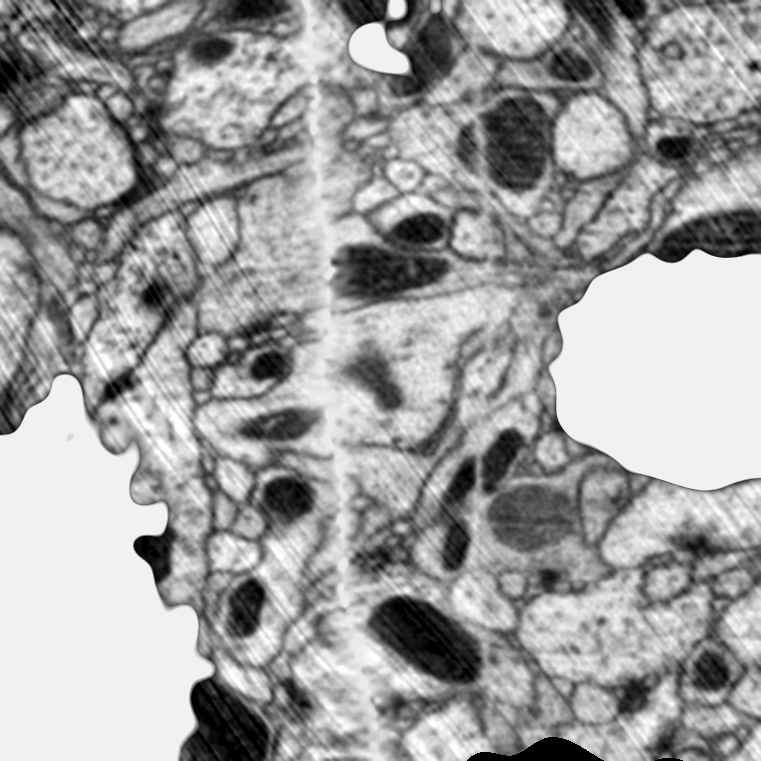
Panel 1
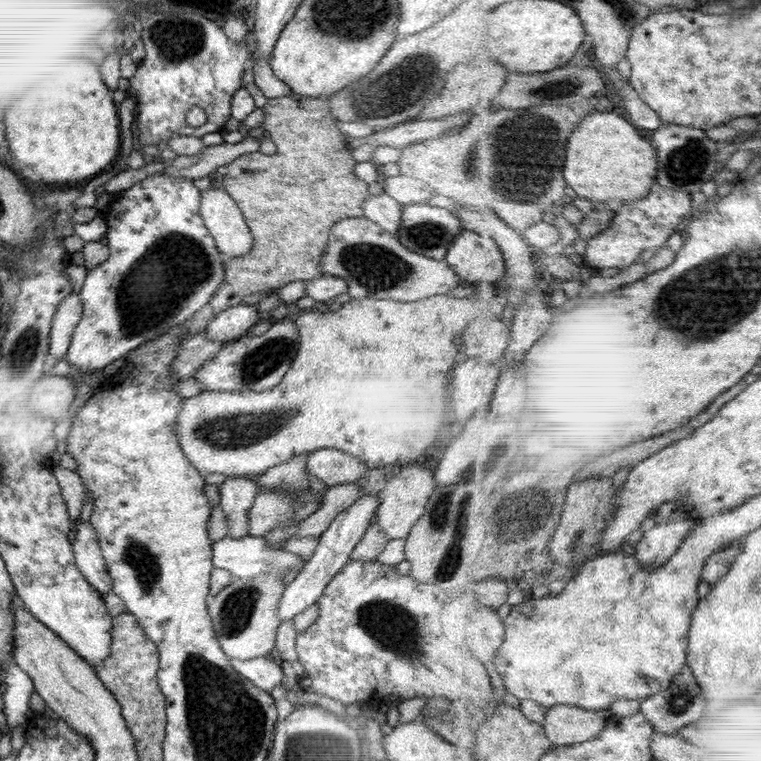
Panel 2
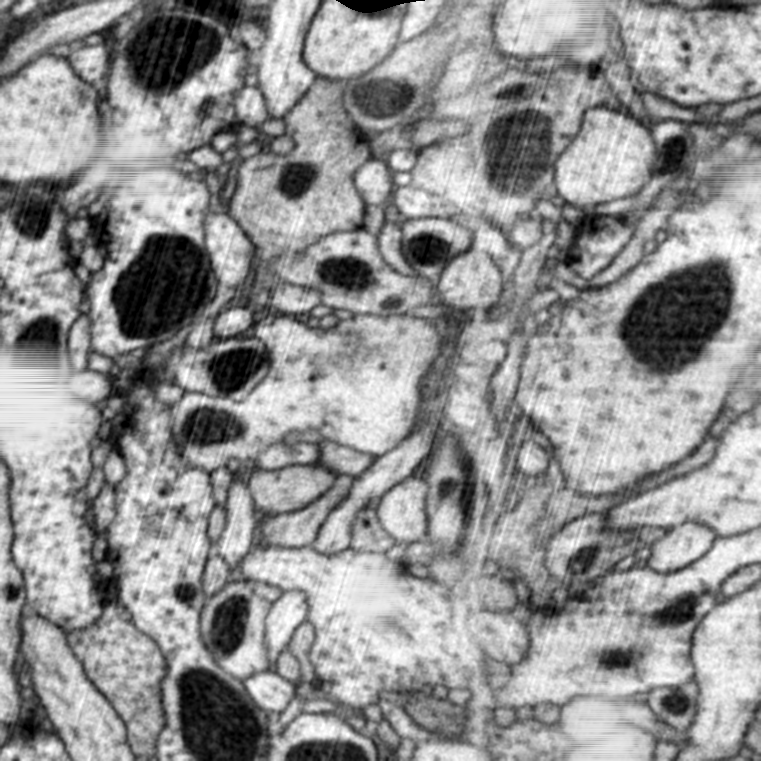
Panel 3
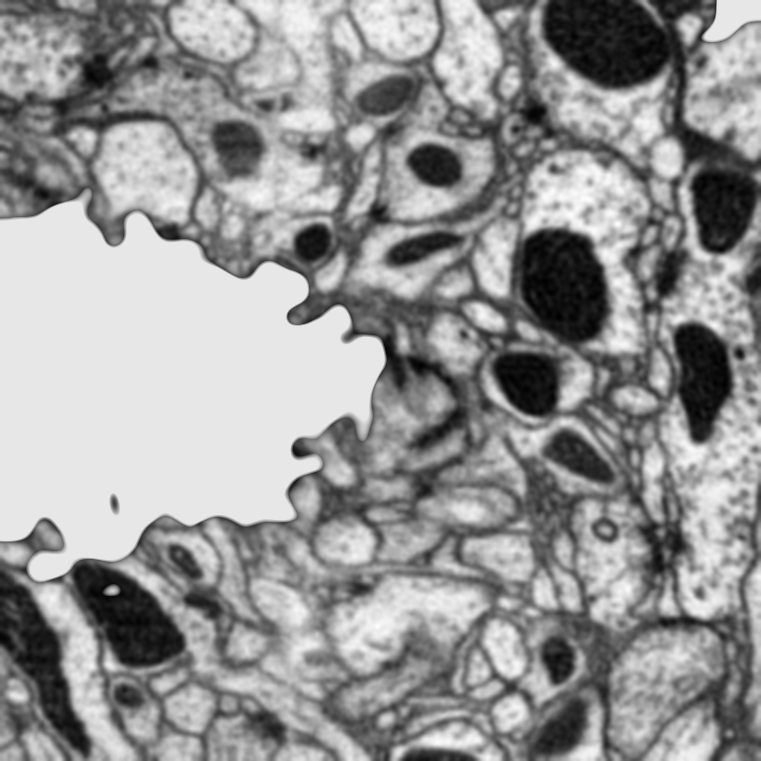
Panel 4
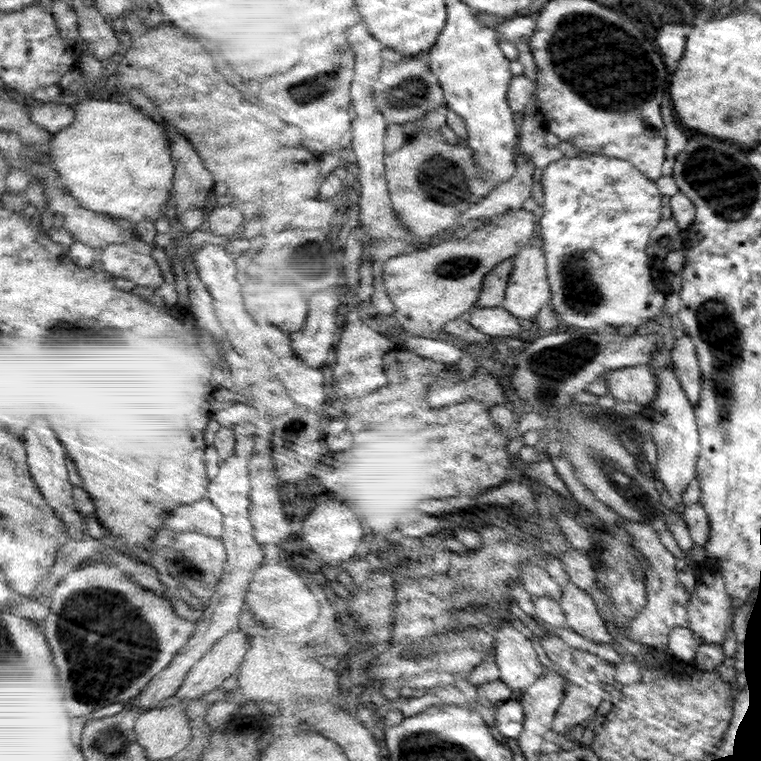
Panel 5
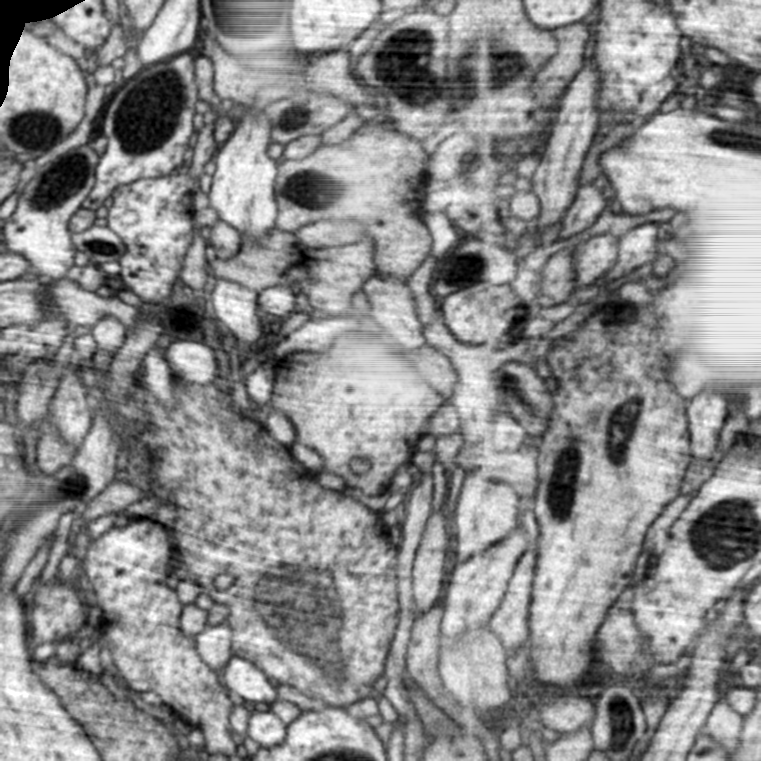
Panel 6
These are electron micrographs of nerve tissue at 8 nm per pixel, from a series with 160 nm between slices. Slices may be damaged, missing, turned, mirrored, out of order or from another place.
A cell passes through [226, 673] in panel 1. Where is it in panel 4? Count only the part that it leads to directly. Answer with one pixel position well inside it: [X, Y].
[511, 712]

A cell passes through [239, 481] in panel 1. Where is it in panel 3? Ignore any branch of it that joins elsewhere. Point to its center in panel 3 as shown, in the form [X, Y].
[236, 540]

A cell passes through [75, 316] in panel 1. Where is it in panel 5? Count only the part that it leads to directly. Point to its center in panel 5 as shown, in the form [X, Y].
[687, 368]

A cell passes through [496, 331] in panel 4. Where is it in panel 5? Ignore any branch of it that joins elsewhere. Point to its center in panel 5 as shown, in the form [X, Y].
[495, 323]

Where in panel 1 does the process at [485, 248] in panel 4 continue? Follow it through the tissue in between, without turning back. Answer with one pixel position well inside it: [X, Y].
[213, 228]

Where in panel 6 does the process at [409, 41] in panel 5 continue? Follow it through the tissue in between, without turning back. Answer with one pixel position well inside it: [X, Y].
[331, 6]

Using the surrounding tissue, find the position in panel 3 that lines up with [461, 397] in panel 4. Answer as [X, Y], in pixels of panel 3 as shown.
[291, 384]

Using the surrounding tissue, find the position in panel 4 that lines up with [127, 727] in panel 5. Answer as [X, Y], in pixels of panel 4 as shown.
[159, 698]

